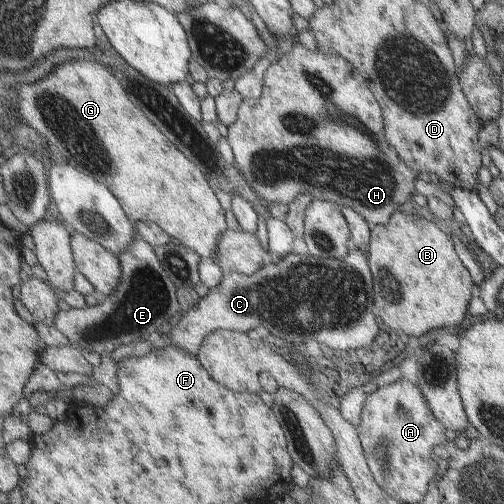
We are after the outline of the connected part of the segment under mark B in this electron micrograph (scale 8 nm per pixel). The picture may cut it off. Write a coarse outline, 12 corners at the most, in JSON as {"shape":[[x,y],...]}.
{"shape":[[397,210],[367,243],[375,315],[457,326],[471,278],[434,222]]}

